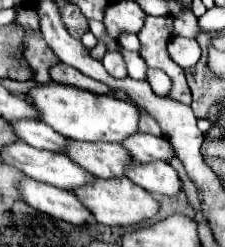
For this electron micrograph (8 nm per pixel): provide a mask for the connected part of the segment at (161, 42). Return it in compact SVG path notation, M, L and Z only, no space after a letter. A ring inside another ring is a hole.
M145 16L145 26L141 28L139 42L139 54L147 62L149 68L161 68L173 82L167 98L173 98L183 104L191 104L191 90L185 80L185 72L181 66L177 66L169 54L167 54L167 42L169 42L173 30L174 18L171 16Z

